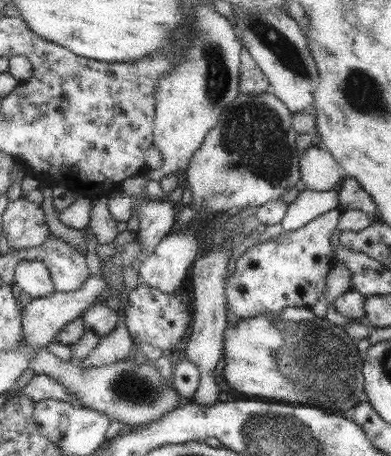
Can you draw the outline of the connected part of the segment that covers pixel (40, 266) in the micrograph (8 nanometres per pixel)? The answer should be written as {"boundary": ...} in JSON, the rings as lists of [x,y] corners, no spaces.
{"boundary":[[[24,260],[17,269],[17,285],[35,300],[58,292],[51,269],[40,260]]]}

